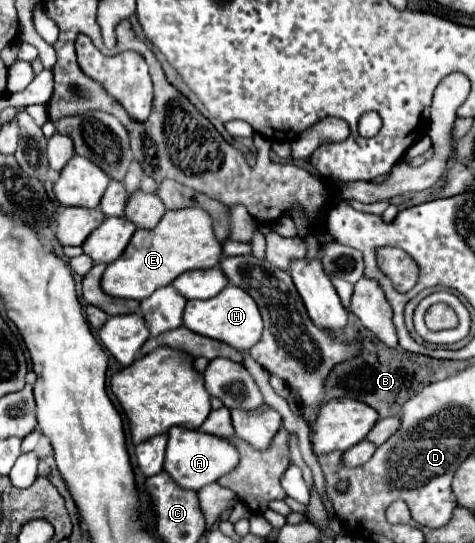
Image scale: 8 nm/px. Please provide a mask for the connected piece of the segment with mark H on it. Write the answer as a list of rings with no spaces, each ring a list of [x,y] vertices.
[[[228,284],[210,300],[188,300],[184,308],[184,326],[196,334],[206,334],[208,338],[228,342],[230,346],[248,354],[250,346],[254,346],[262,334],[262,316],[256,302],[244,290]]]

